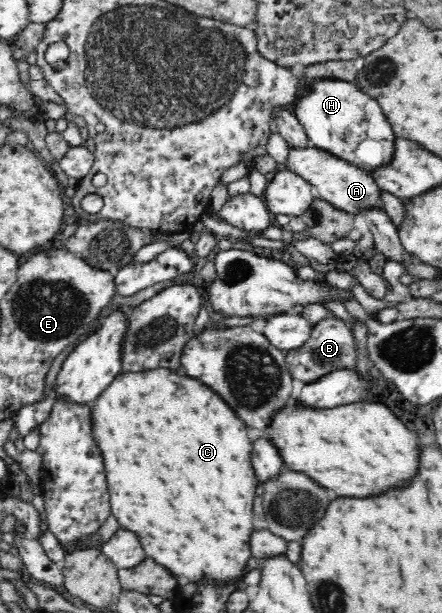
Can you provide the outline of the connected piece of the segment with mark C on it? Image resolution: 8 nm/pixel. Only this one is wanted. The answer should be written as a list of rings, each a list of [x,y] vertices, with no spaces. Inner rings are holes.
[[[151,370],[137,374],[119,375],[108,389],[101,394],[99,400],[91,404],[93,417],[93,433],[105,454],[105,468],[107,468],[107,482],[110,488],[110,498],[113,515],[119,521],[123,529],[133,530],[139,534],[141,544],[157,564],[165,566],[175,578],[185,578],[187,582],[203,584],[203,582],[217,582],[209,584],[207,588],[221,589],[233,588],[242,590],[246,587],[244,578],[249,572],[247,562],[254,558],[251,550],[251,534],[255,532],[255,512],[253,512],[253,498],[259,484],[259,478],[255,476],[253,464],[251,464],[251,438],[245,428],[245,424],[233,414],[233,410],[207,386],[187,376],[183,378],[171,370]]]

